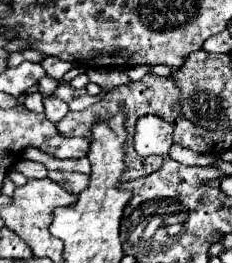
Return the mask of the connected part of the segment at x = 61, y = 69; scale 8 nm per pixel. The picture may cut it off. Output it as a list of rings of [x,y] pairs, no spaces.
[[[45,58],[41,64],[45,66],[47,76],[53,78],[53,80],[61,80],[63,74],[73,68],[69,62],[63,62],[63,60],[59,60],[59,58]]]

